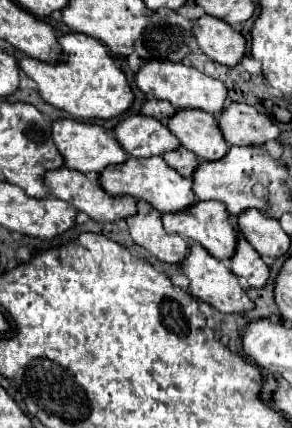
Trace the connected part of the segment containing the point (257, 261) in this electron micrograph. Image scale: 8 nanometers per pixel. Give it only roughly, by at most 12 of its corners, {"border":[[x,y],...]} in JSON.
{"border":[[240,236],[232,272],[250,288],[264,288],[270,268]]}

